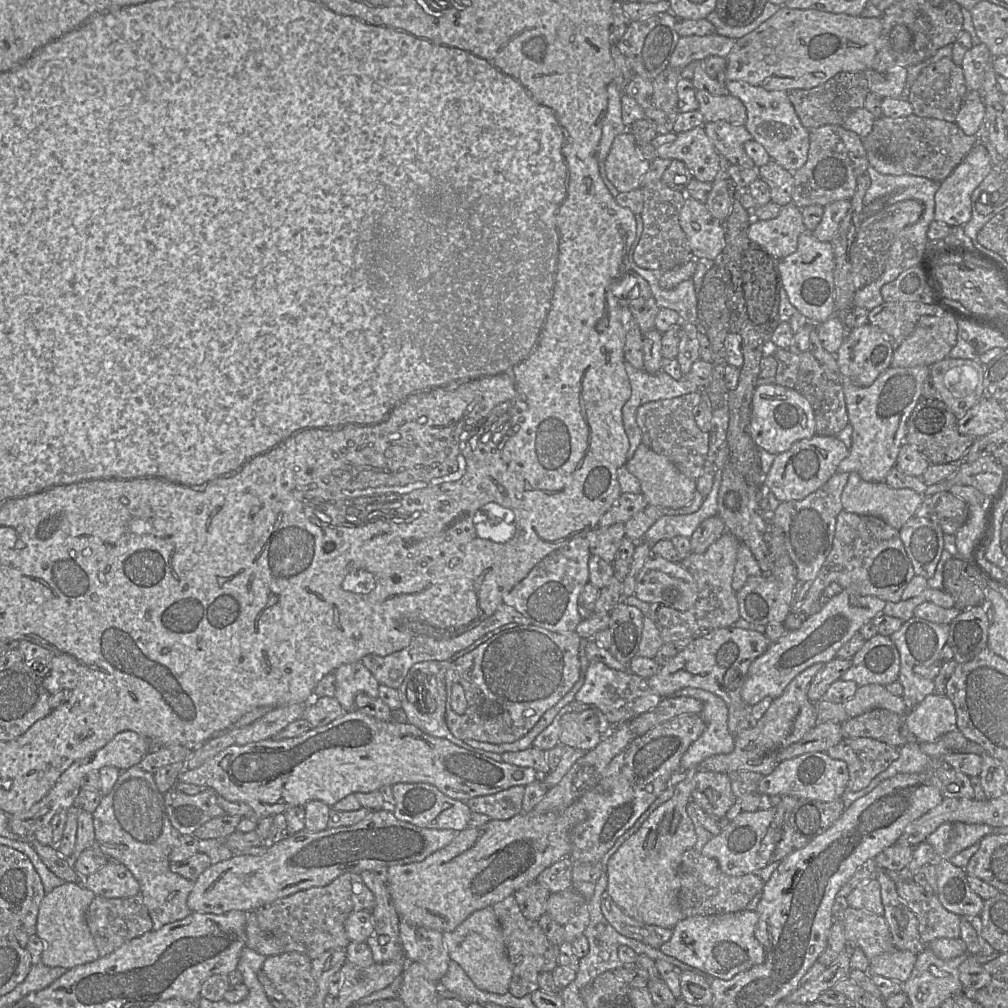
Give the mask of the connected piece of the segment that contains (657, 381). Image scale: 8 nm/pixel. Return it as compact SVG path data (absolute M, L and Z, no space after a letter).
M627 361L625 370L631 385L631 396L622 408L622 420L629 440L627 460L630 460L642 443L641 430L636 420L638 408L651 401L672 399L700 389L685 378L675 380L663 371L650 374L644 369L636 369Z

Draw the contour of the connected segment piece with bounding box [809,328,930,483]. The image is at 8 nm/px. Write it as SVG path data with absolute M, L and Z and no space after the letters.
M816 328L810 333L809 351L821 363L840 377L845 396L849 423L853 427L849 455L843 459L837 472L856 472L867 482L885 482L889 471L896 465L902 445L906 441L907 421L922 394L922 386L930 375L927 366L892 367L883 371L868 387L856 386L842 376L835 354L827 352L819 339Z

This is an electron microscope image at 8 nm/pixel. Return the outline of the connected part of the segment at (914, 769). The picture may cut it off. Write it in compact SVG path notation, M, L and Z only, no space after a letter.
M920 742L905 744L899 748L899 753L898 759L892 762L884 772L876 776L866 788L856 792L846 789L841 797L844 802L844 810L857 799L871 792L884 780L898 774L925 773L933 768L936 769L936 766L943 765L940 759L932 759L924 754L920 749Z

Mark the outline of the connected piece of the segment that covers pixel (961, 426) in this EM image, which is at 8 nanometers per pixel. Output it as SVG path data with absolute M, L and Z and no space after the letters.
M982 397L958 420L958 432L962 435L980 438L1001 428L1006 422L1006 414L1000 403Z

